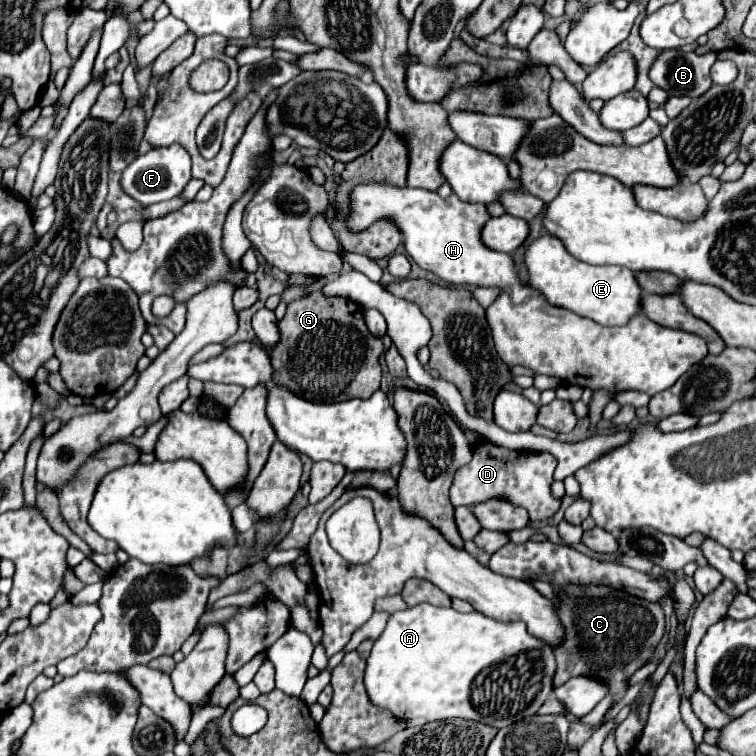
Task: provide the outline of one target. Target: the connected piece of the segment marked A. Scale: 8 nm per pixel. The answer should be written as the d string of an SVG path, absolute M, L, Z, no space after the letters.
M420 604L404 612L394 612L388 618L382 636L370 652L364 684L370 700L380 708L388 708L398 720L426 718L434 722L464 718L500 730L538 712L552 694L554 672L556 660L552 646L528 634L524 622L500 622L480 612L460 614L454 608Z

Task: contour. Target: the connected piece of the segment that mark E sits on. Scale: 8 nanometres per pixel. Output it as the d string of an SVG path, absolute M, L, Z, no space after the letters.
M544 234L536 238L524 252L524 264L530 272L528 286L538 290L552 306L566 308L602 326L622 326L630 316L640 312L640 288L634 280L634 272L618 266L582 264L562 248L562 242L556 236Z

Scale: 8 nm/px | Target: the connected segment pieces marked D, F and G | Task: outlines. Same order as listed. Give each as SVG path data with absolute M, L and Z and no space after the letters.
M480 440L472 446L472 460L456 470L450 488L450 500L454 506L476 506L480 502L498 498L526 508L530 520L548 520L558 512L562 504L562 500L550 492L554 468L556 460L550 454L508 450L490 440Z
M172 144L172 146L154 148L146 154L138 156L134 160L134 164L130 164L130 168L126 168L126 172L122 172L120 188L136 202L148 206L154 202L162 202L162 200L170 200L170 198L180 196L180 192L190 182L190 178L192 178L190 154L180 144Z
M314 290L288 304L278 328L282 342L270 354L274 376L278 384L284 384L294 394L310 402L334 404L350 398L370 398L380 388L382 370L378 360L390 348L392 340L368 332L360 304Z

